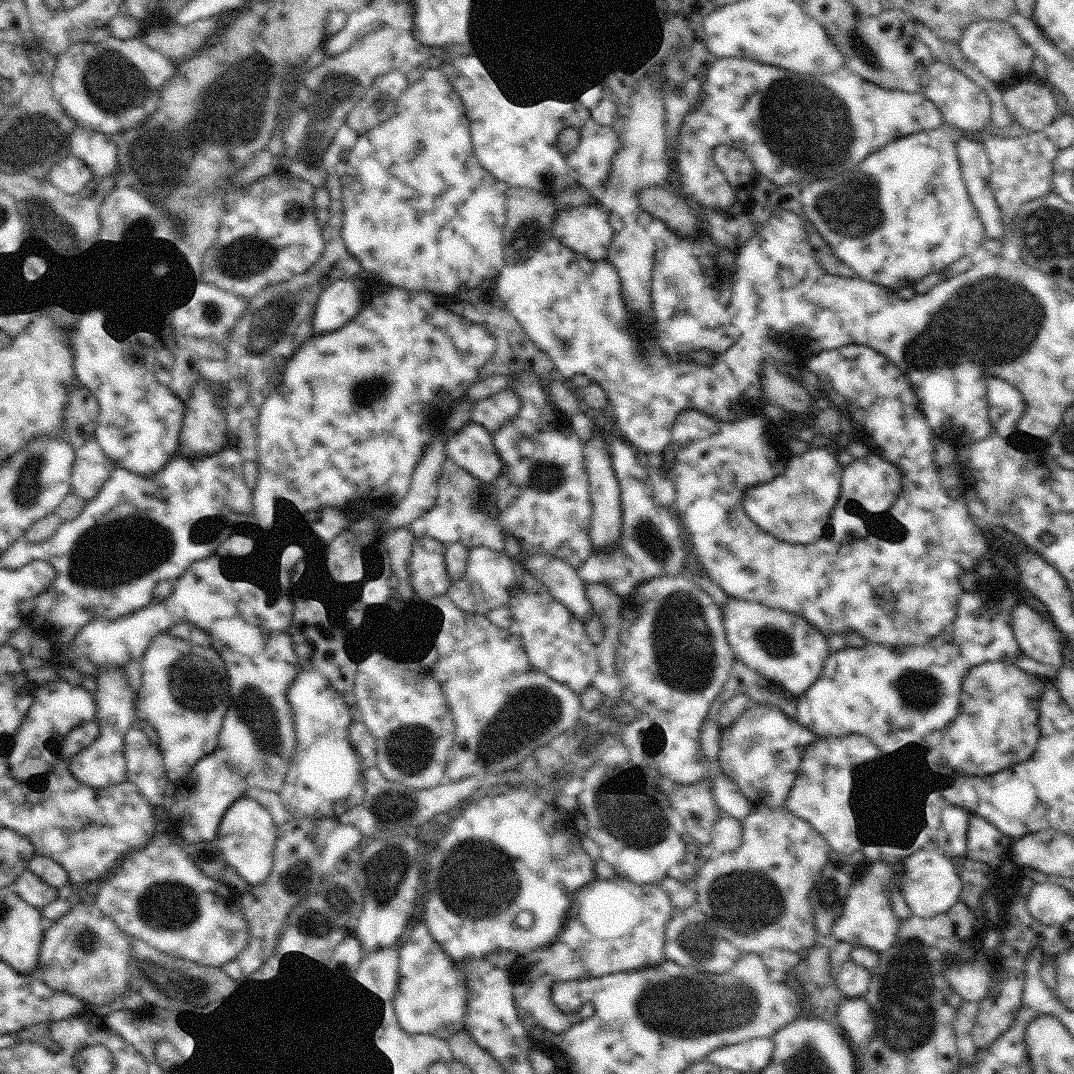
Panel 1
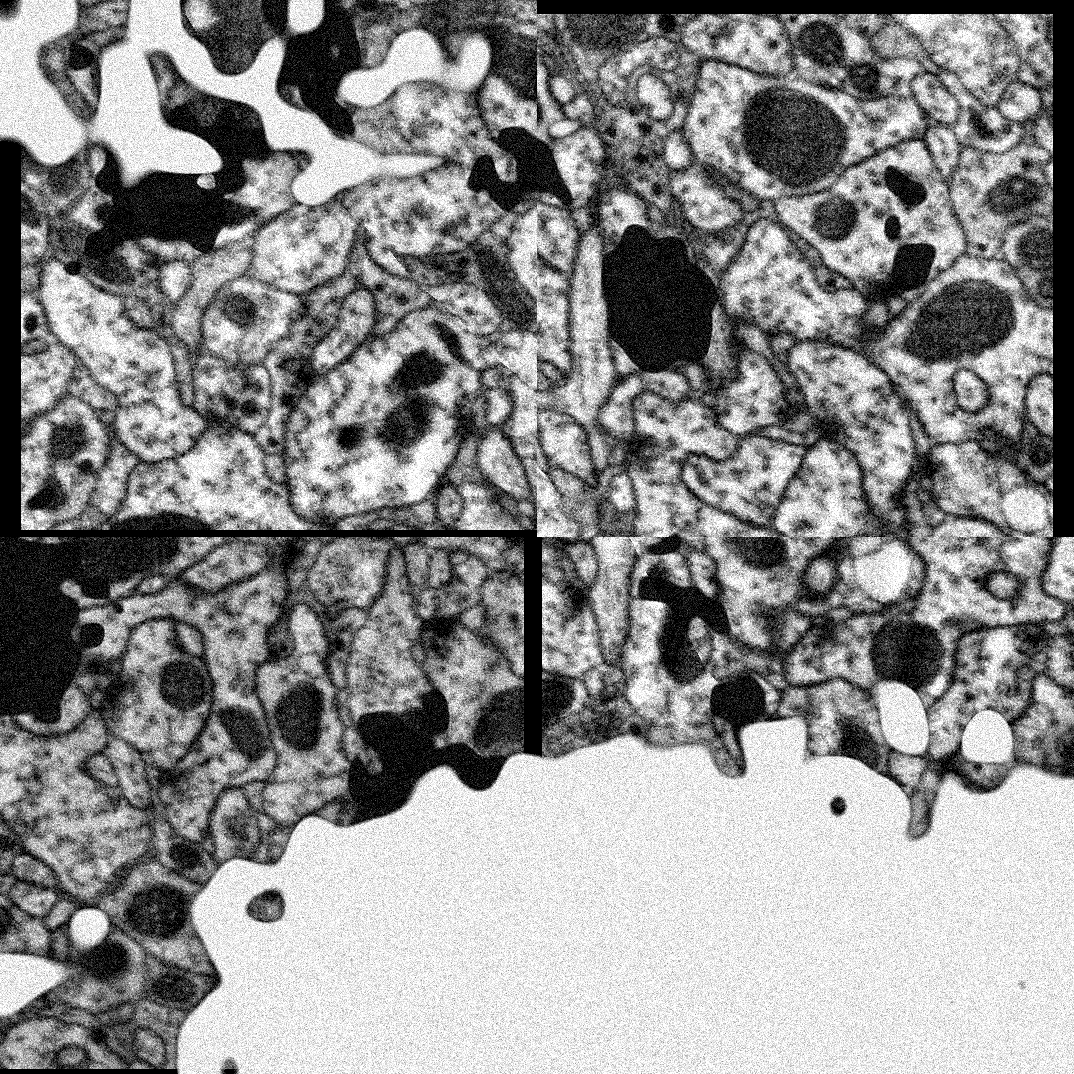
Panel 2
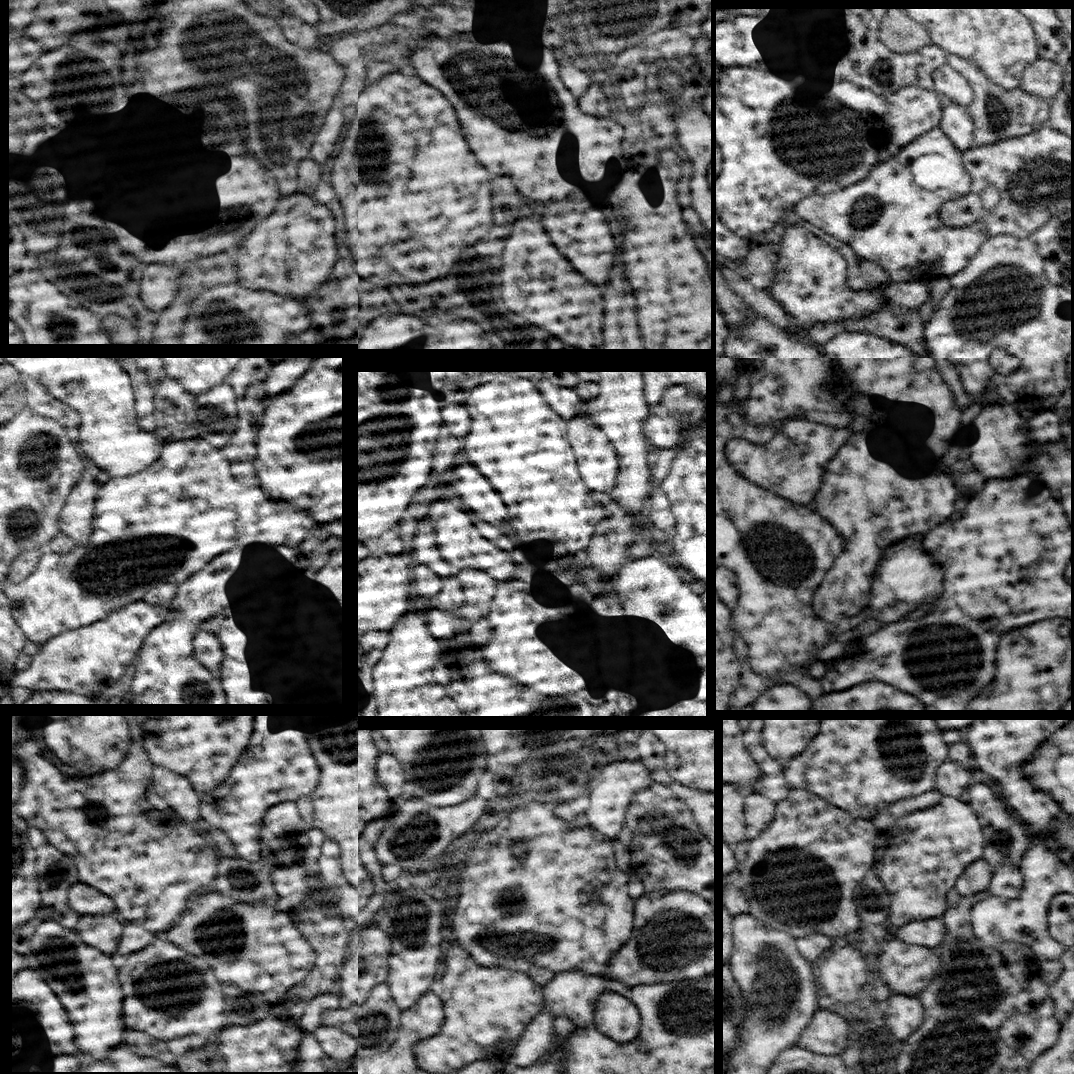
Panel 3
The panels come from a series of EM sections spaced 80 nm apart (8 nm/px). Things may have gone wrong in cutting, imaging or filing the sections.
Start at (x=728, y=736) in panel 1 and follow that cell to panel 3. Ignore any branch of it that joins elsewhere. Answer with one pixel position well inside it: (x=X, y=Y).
(x=790, y=725)

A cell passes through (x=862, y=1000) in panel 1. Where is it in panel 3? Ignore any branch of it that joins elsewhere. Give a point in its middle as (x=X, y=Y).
(x=904, y=1013)

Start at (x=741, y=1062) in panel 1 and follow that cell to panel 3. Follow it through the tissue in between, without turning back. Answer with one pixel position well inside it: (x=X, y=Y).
(x=826, y=1033)

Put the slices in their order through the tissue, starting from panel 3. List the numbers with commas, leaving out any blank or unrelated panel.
3, 2, 1

